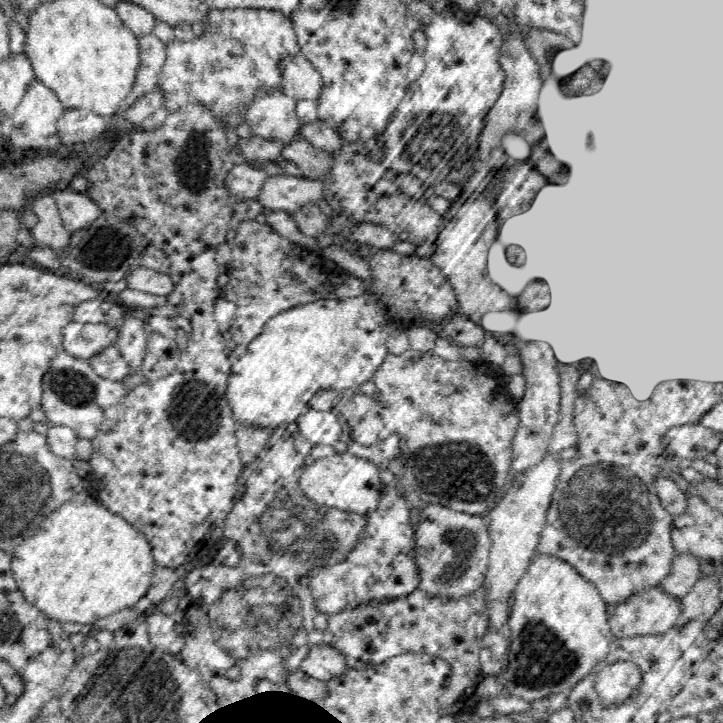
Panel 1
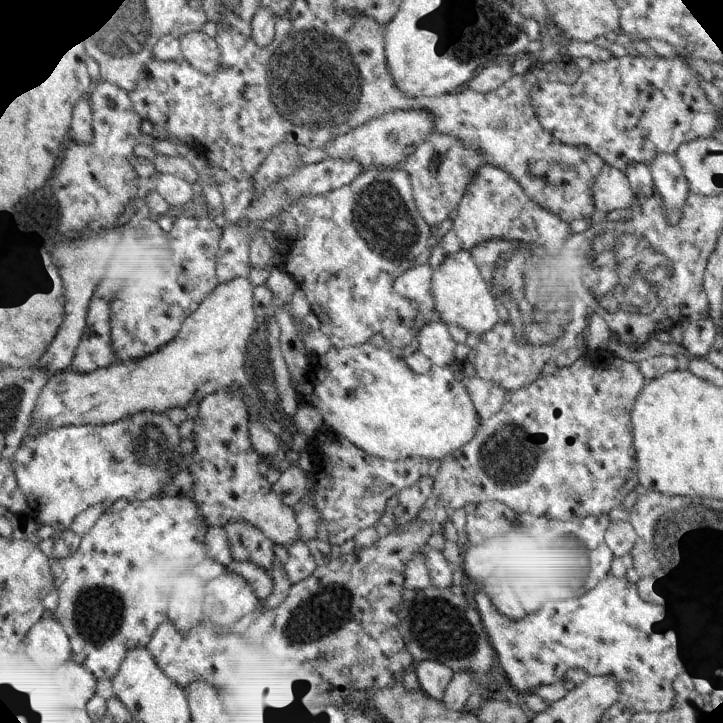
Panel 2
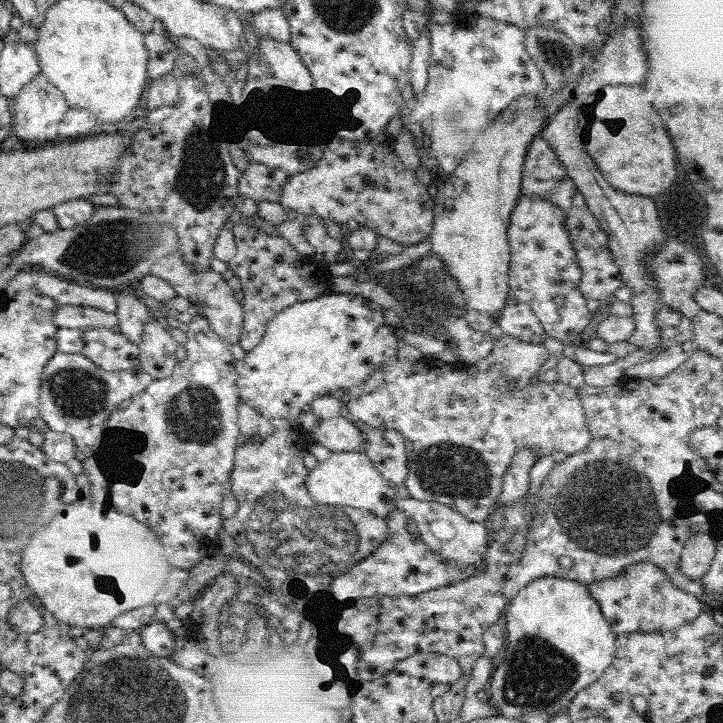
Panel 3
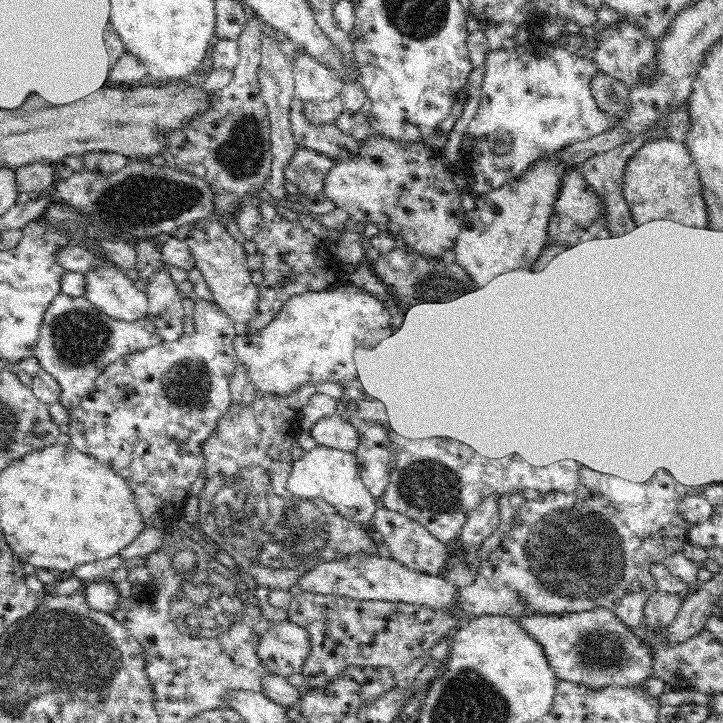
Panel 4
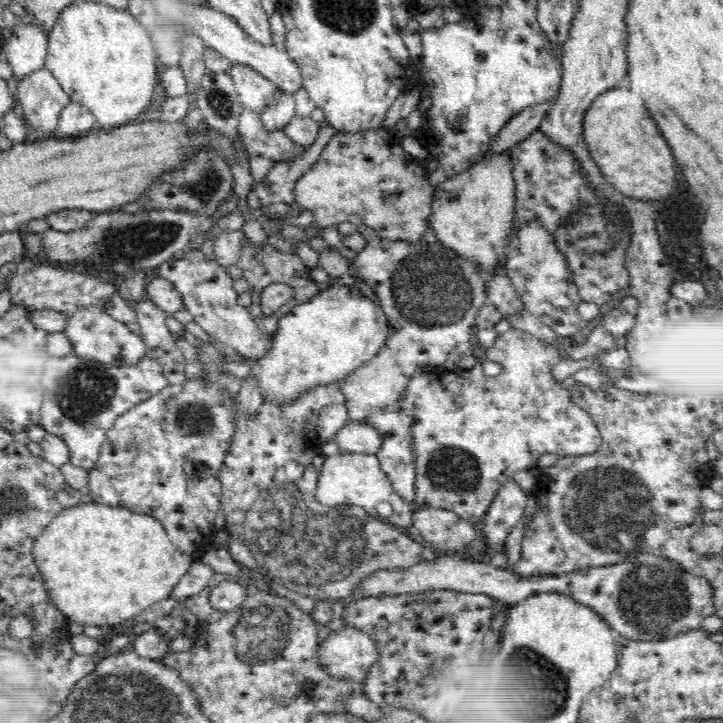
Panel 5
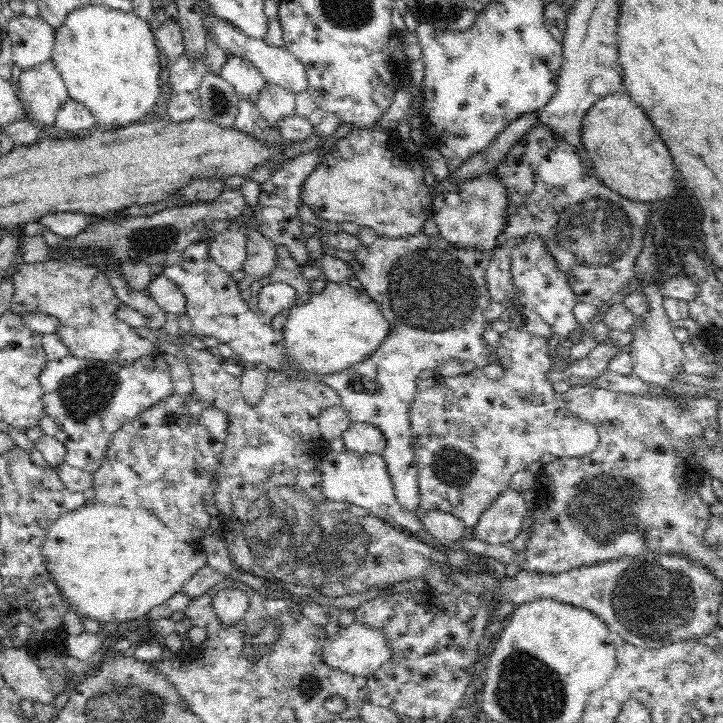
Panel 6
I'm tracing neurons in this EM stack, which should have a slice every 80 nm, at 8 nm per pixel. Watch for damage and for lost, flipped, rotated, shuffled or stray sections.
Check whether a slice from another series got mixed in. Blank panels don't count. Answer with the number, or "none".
none

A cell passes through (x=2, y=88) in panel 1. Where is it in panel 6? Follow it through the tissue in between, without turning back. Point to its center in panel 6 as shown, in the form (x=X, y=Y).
(x=32, y=39)

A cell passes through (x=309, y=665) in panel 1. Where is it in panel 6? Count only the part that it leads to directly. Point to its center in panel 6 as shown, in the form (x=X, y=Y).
(x=357, y=650)

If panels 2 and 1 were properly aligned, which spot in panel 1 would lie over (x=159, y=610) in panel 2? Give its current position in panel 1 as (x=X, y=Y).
(x=305, y=46)

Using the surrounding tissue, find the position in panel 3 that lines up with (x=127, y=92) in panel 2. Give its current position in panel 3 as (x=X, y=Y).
(x=719, y=359)

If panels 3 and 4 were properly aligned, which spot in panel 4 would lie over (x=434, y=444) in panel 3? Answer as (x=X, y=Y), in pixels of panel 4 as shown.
(x=416, y=457)

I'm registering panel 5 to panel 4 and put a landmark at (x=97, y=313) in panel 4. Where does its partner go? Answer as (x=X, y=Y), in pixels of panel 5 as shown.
(x=93, y=366)

